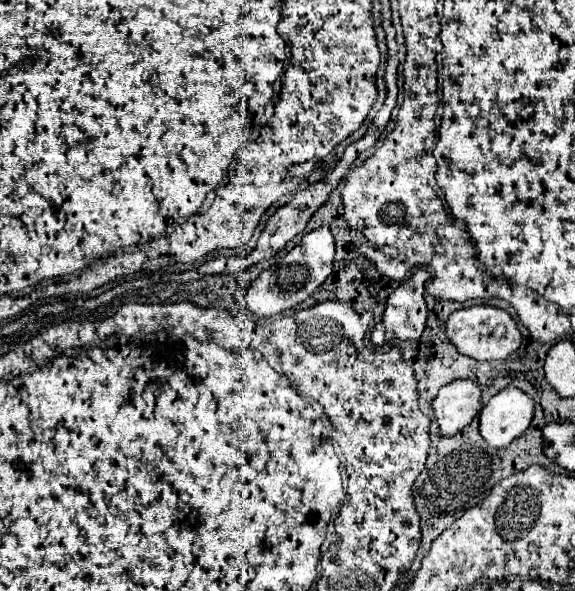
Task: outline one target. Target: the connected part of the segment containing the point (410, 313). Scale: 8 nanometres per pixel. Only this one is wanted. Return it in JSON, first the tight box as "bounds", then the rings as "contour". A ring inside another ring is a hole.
{"bounds":[372,270,430,346],"contour":[[[416,270],[408,280],[404,280],[386,300],[386,310],[382,316],[382,322],[378,322],[372,330],[372,344],[384,346],[386,342],[398,338],[398,340],[418,340],[420,334],[426,328],[426,300],[424,300],[424,284],[430,280],[430,274],[426,270]]]}

